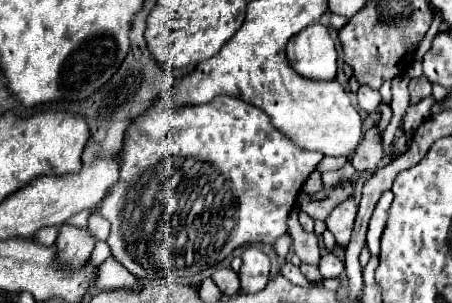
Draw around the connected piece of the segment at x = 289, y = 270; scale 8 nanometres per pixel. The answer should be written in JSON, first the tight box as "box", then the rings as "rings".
{"box":[279,262,317,287],"rings":[[[287,262],[280,269],[279,273],[283,275],[283,277],[287,277],[289,281],[291,281],[295,285],[299,285],[302,287],[316,286],[317,282],[311,281],[306,278],[300,271],[299,267],[294,266],[290,262]]]}

